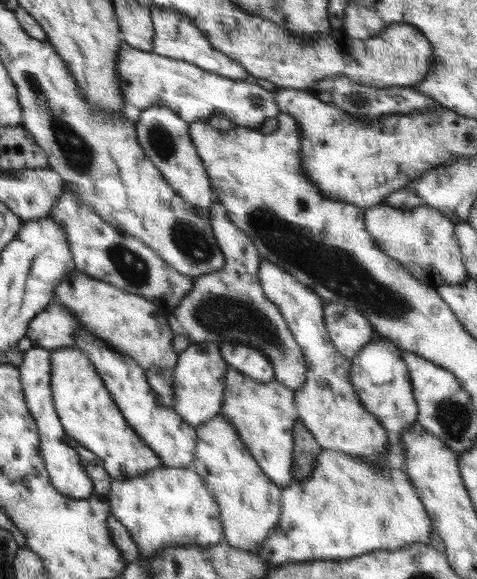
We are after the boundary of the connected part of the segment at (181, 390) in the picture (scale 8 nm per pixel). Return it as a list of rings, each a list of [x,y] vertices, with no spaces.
[[[191,343],[179,354],[179,360],[173,371],[173,409],[185,422],[194,428],[217,416],[223,405],[225,393],[225,373],[228,364],[221,356],[220,346],[214,343]]]

